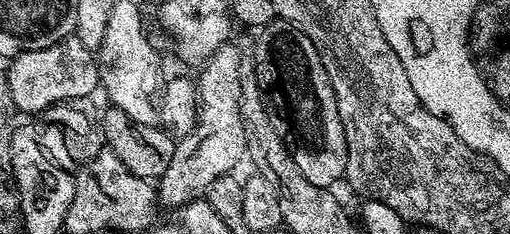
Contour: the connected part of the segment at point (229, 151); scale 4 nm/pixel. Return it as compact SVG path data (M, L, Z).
M233 43L219 47L211 59L200 66L195 77L197 87L197 123L190 133L182 136L173 146L171 164L156 182L155 197L158 202L180 210L189 201L204 198L215 179L232 174L233 168L246 156L245 124L239 111L241 84L239 63L243 56Z

